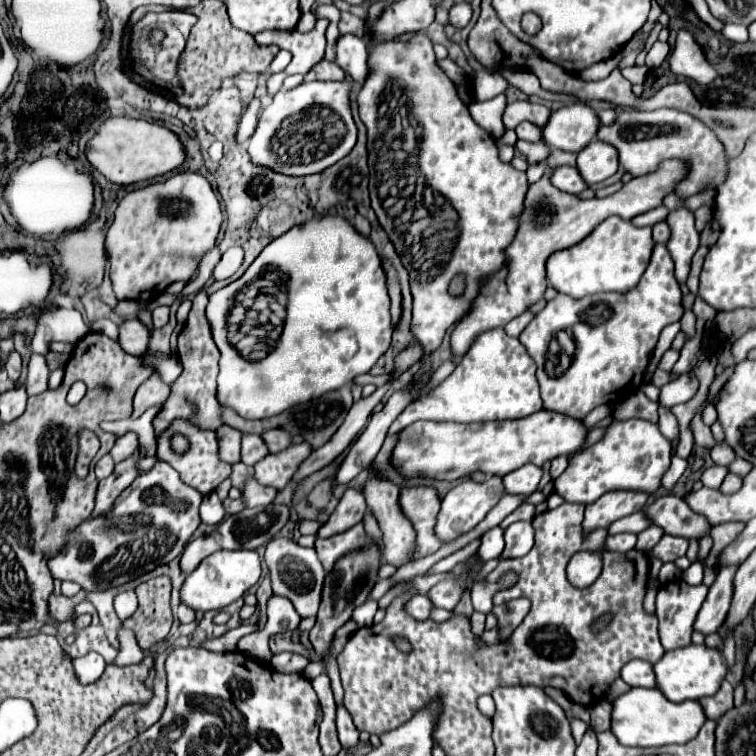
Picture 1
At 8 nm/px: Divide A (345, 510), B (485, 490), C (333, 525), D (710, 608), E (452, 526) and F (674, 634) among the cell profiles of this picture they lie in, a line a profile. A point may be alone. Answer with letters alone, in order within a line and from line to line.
A C
B E
D
F

